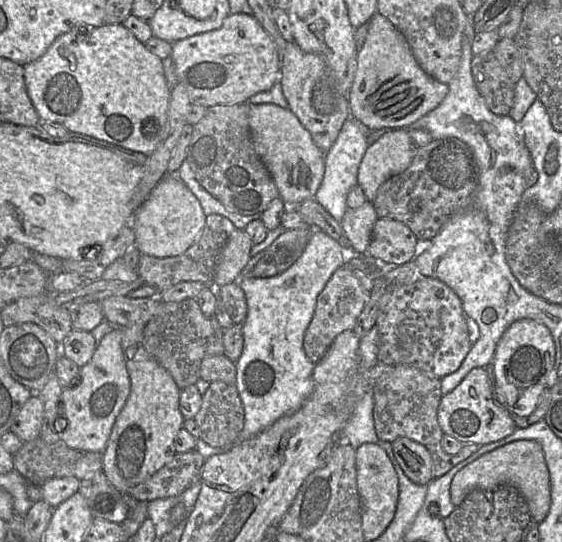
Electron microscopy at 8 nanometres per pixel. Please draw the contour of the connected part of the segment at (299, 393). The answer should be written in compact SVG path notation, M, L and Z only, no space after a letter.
M314 230L305 250L298 260L284 272L264 278L241 276L237 281L245 293L247 316L242 324L244 347L236 362L236 387L244 407L244 427L238 441L250 439L262 432L284 415L300 409L314 389L312 378L315 364L303 348L307 330L317 303L317 298L334 272L347 263L345 248L323 231Z

